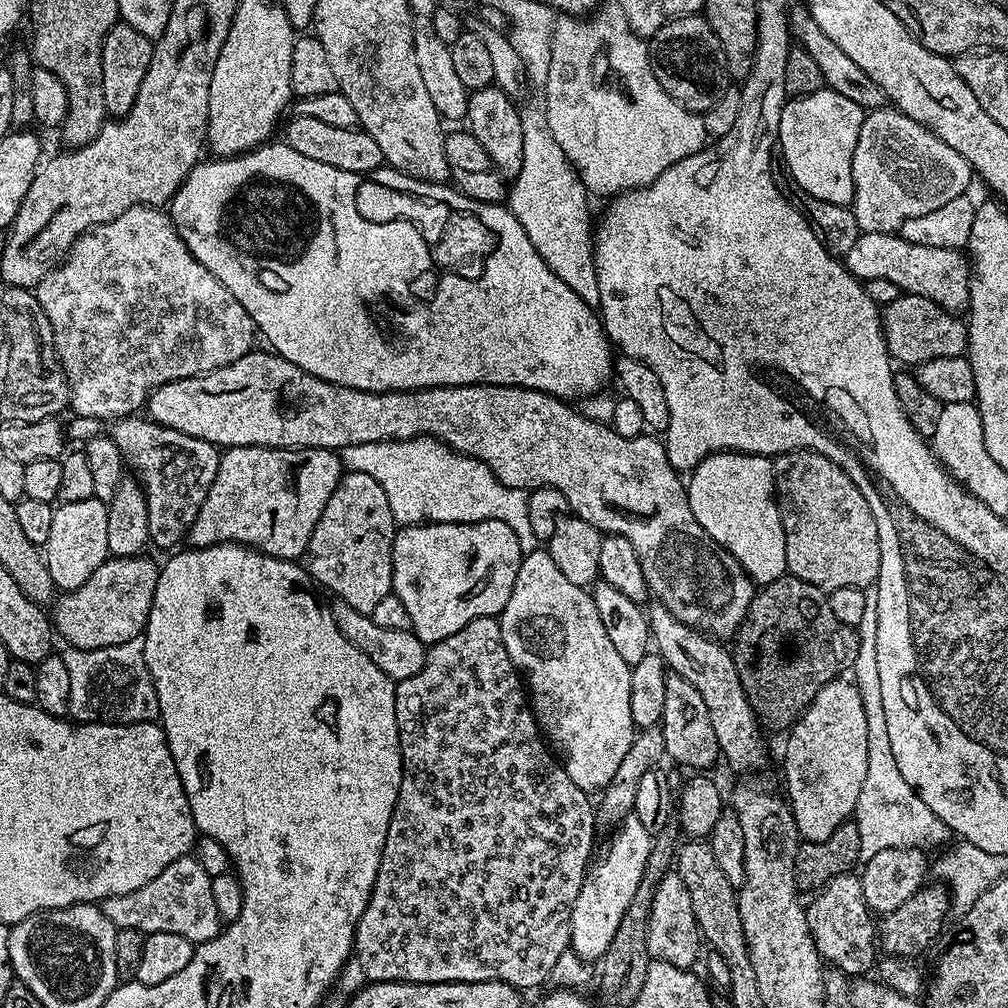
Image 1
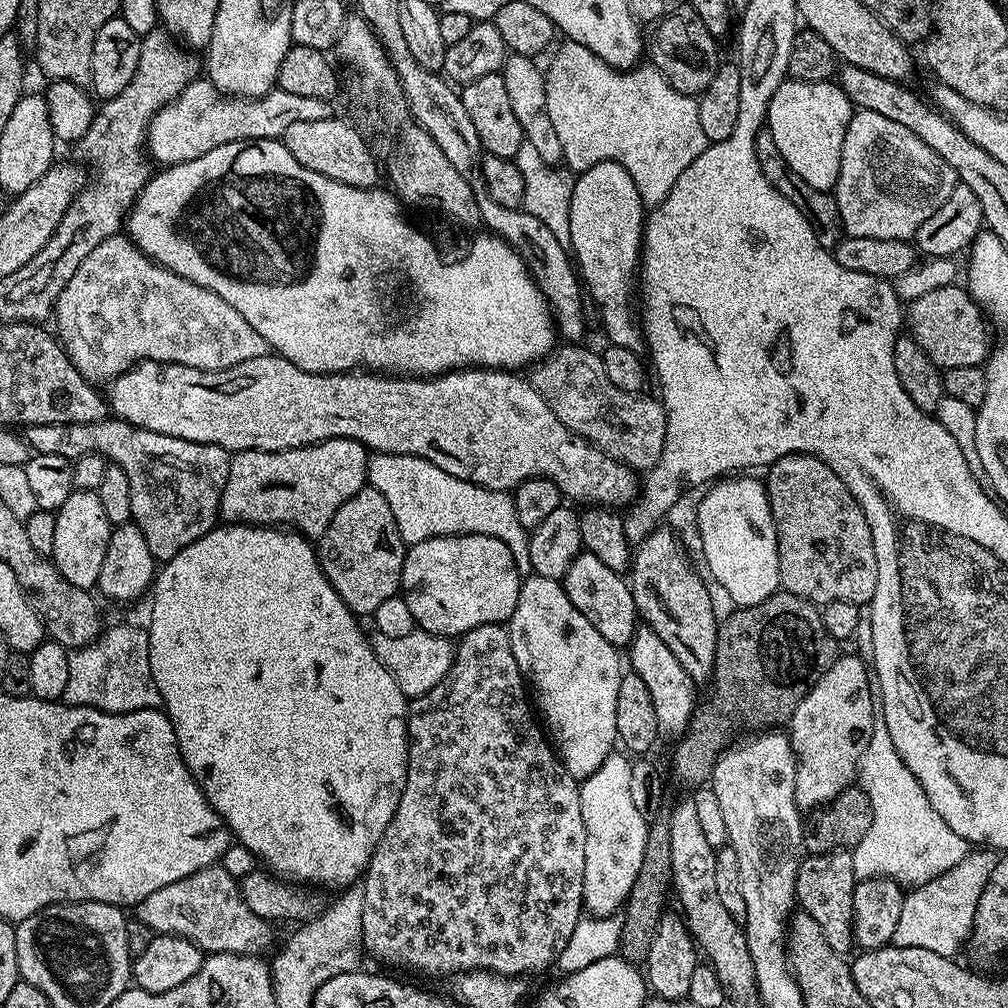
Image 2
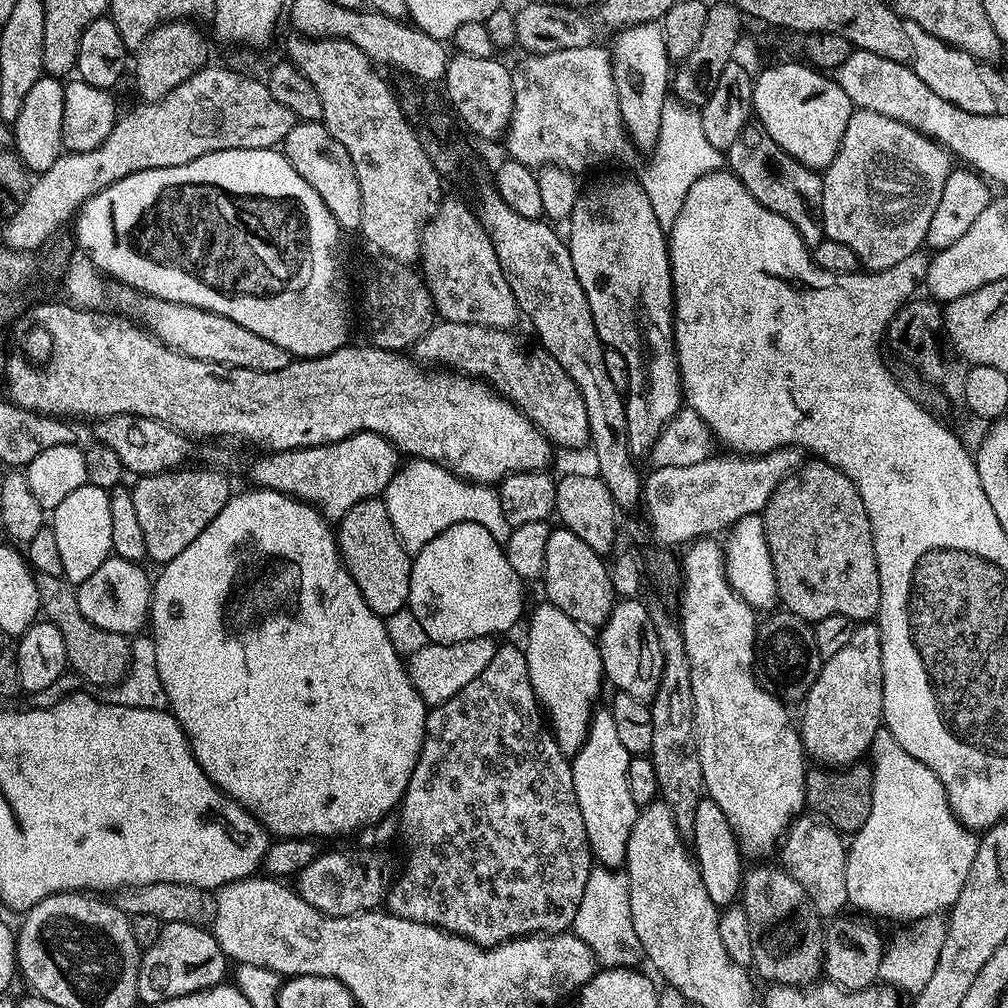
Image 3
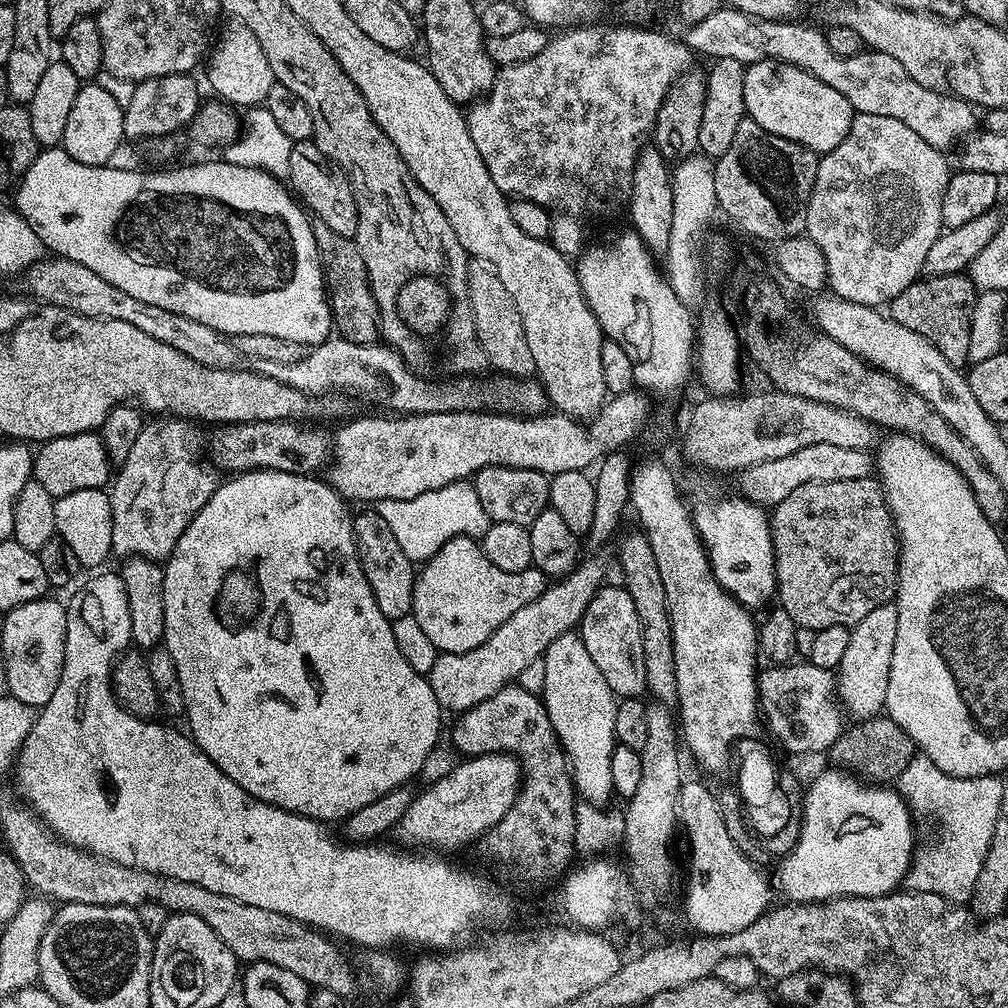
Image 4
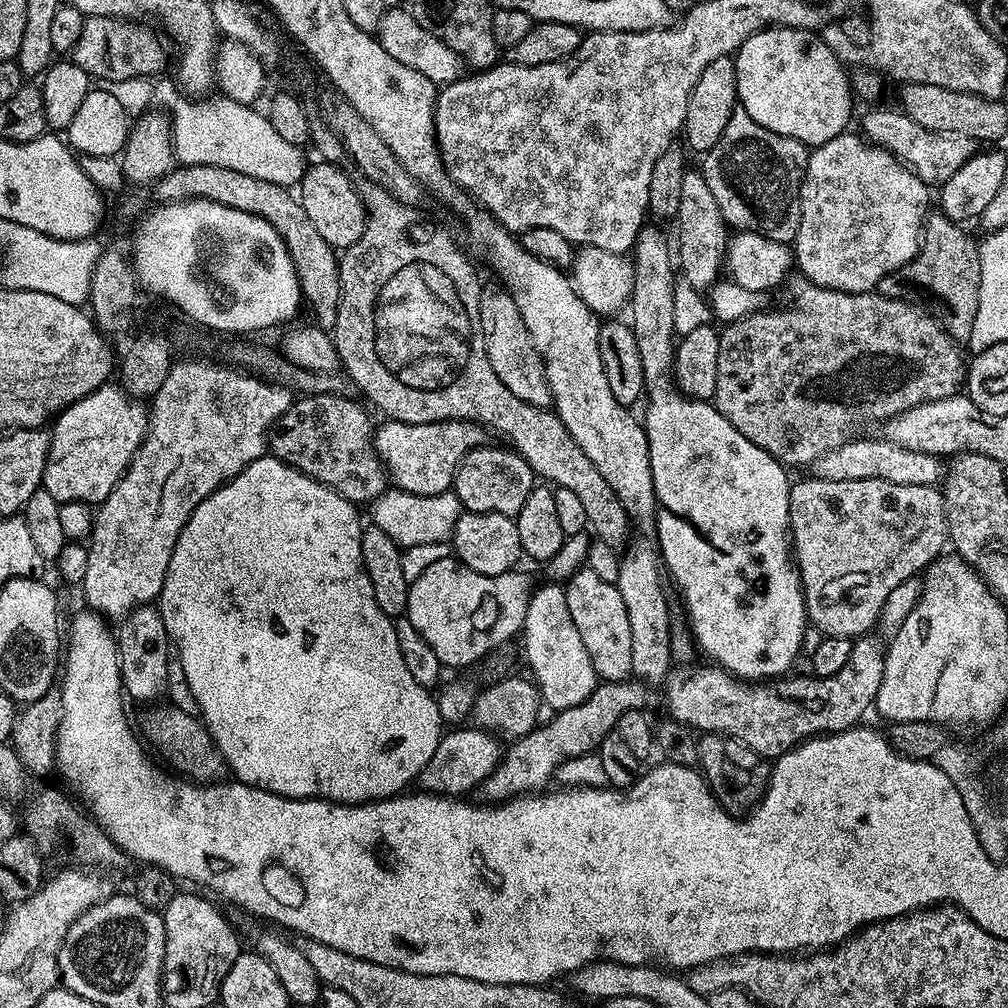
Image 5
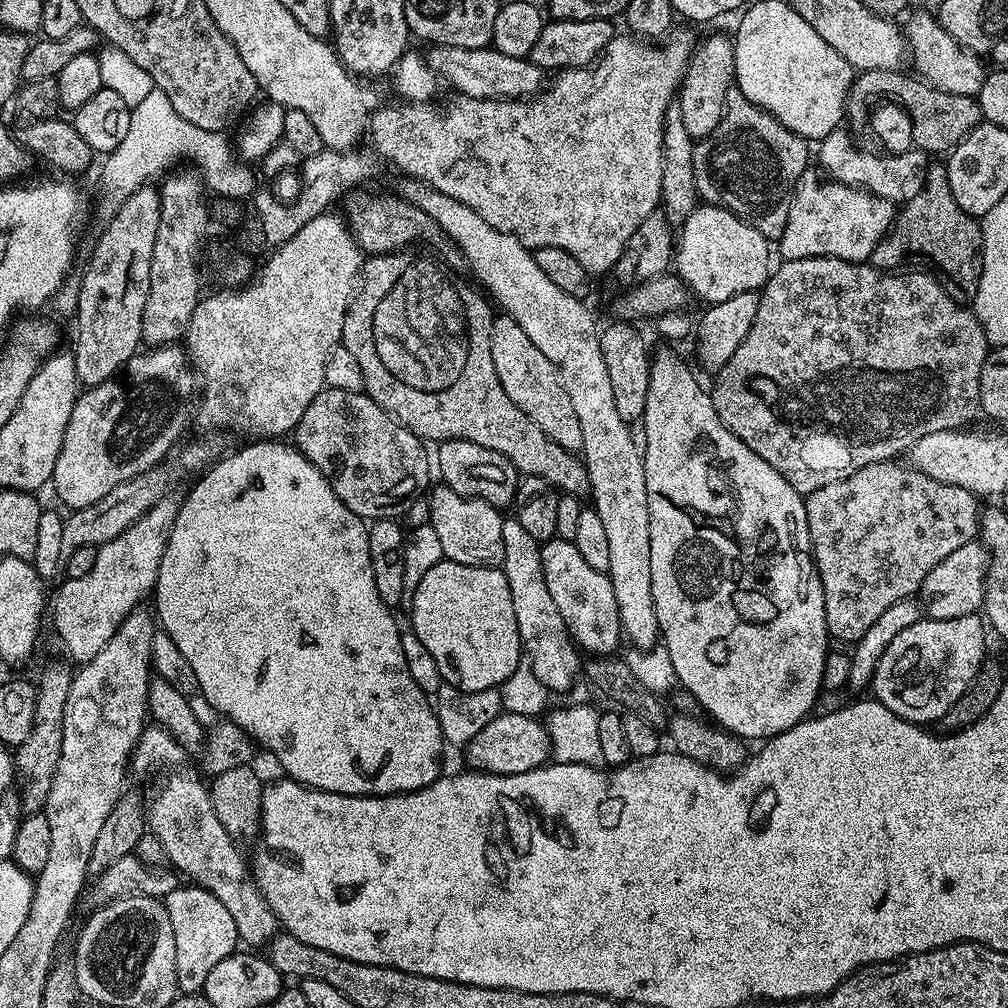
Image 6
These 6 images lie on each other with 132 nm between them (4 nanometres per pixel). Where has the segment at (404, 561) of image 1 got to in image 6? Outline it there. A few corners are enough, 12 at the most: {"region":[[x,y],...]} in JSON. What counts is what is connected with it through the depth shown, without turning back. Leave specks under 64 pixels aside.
{"region":[[453,560],[410,593],[410,630],[463,691],[522,659],[500,568]]}

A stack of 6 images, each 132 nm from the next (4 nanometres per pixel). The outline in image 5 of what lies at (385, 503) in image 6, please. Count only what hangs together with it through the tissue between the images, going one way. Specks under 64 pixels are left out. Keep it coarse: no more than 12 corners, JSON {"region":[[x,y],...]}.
{"region":[[301,395],[271,455],[353,504],[389,487],[369,409]]}

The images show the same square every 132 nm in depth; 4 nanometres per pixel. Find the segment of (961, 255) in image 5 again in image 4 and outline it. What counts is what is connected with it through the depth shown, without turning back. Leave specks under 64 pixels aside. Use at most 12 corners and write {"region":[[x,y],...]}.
{"region":[[955,272],[924,276],[887,305],[963,369],[978,289]]}

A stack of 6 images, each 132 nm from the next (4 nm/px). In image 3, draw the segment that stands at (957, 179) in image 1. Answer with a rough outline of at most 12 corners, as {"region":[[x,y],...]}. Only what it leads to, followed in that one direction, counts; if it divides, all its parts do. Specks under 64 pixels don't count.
{"region":[[853,111],[825,237],[869,272],[925,247],[950,171],[930,136]]}

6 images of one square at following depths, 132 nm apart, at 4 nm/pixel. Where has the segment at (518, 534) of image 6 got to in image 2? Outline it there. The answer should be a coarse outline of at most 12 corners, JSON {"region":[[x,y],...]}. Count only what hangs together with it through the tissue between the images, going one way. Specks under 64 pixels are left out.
{"region":[[614,752],[580,784],[584,908],[623,909],[650,824]]}

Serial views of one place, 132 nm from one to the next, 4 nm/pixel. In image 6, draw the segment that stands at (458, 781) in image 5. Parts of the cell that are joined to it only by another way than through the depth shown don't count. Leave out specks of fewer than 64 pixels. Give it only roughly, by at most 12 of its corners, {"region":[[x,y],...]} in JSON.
{"region":[[502,711],[468,743],[467,767],[526,774],[552,755],[543,719]]}

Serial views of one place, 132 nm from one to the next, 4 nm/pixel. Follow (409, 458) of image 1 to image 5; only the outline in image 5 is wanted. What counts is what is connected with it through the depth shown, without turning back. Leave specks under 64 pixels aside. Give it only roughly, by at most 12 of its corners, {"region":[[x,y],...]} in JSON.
{"region":[[389,487],[370,502],[370,523],[401,549],[451,541],[455,491]]}

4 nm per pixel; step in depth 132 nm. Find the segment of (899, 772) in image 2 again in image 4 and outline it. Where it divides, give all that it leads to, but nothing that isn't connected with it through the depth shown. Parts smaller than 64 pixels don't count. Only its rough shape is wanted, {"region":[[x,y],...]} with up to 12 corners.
{"region":[[917,754],[898,791],[936,820],[903,887],[967,905],[1001,777],[958,778]]}

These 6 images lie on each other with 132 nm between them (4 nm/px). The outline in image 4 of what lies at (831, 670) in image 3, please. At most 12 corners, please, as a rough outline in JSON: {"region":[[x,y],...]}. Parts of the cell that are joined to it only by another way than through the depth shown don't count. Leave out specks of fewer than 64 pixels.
{"region":[[889,602],[851,625],[835,669],[853,721],[885,711],[898,610]]}

